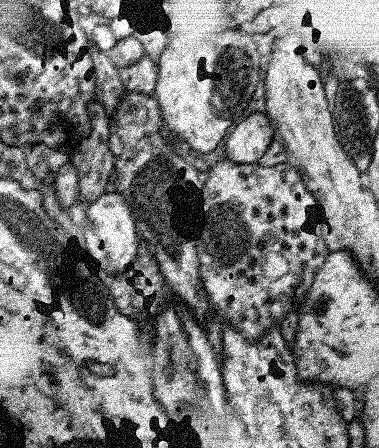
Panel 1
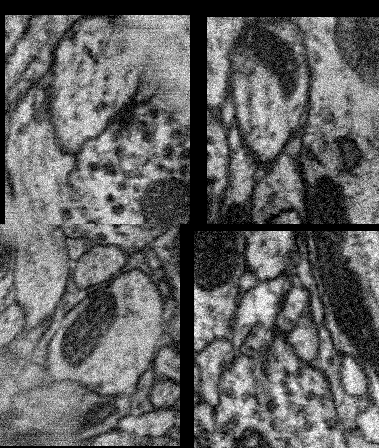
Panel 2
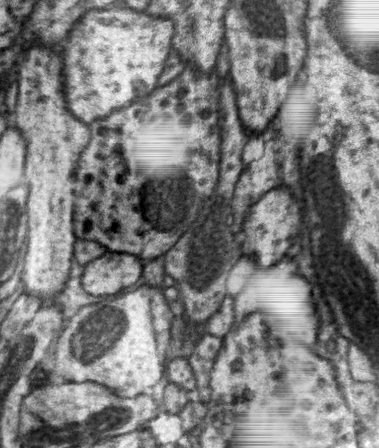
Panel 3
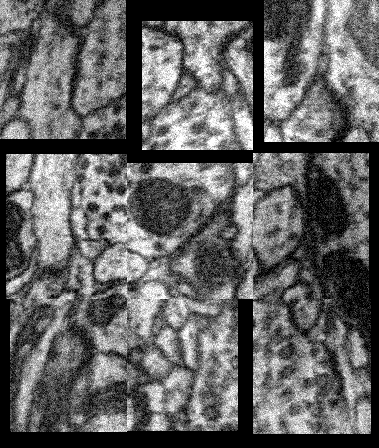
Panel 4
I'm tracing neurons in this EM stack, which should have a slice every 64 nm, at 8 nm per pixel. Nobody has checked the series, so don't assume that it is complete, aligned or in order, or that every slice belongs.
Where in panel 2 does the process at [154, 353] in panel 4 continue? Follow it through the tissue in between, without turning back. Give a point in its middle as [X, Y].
[165, 395]

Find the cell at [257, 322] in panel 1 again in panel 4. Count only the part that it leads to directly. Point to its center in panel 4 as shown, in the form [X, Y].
[137, 185]

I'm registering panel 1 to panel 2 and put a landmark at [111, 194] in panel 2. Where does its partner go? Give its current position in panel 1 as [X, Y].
[282, 231]

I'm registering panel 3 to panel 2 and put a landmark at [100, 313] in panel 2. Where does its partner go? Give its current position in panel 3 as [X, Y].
[105, 325]

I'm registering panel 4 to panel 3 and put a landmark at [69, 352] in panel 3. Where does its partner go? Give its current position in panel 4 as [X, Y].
[81, 323]

